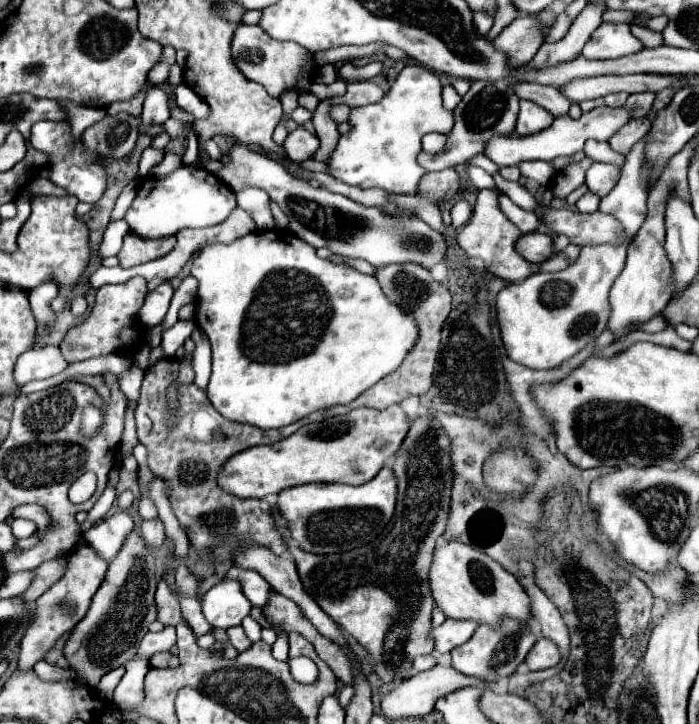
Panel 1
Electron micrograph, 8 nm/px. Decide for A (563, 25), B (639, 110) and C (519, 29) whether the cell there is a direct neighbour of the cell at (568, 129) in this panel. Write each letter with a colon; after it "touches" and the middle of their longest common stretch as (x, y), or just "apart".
A: apart
B: touches (628, 110)
C: apart

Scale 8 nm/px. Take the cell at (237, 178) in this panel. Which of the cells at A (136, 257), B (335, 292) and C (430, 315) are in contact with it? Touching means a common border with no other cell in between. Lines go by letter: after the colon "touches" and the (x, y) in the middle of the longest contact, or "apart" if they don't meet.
A: apart
B: touches (301, 239)
C: touches (405, 263)

